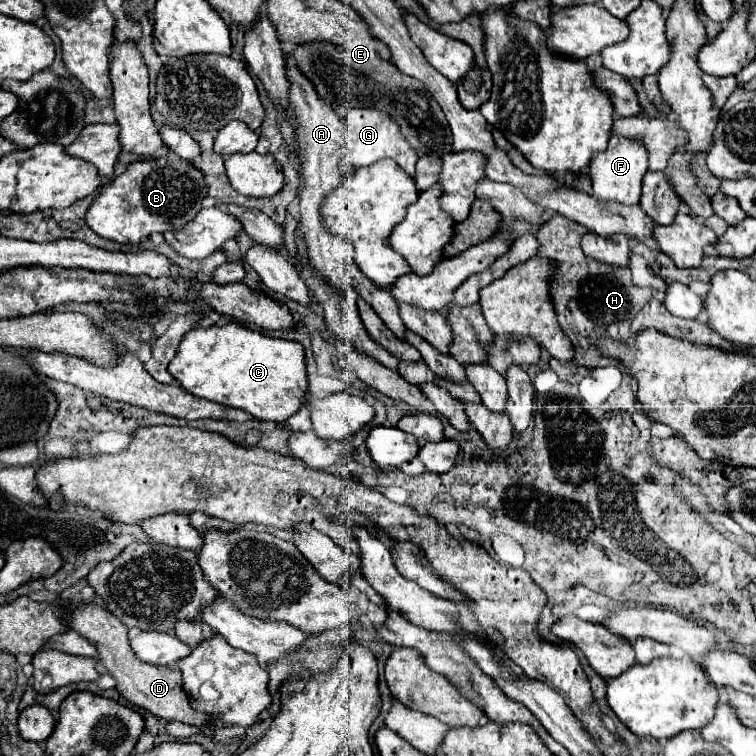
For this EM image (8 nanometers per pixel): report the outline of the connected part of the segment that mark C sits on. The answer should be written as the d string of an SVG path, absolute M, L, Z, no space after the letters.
M238 323L190 329L168 369L192 395L244 409L260 421L284 423L298 413L308 393L304 347L298 341L268 337Z

